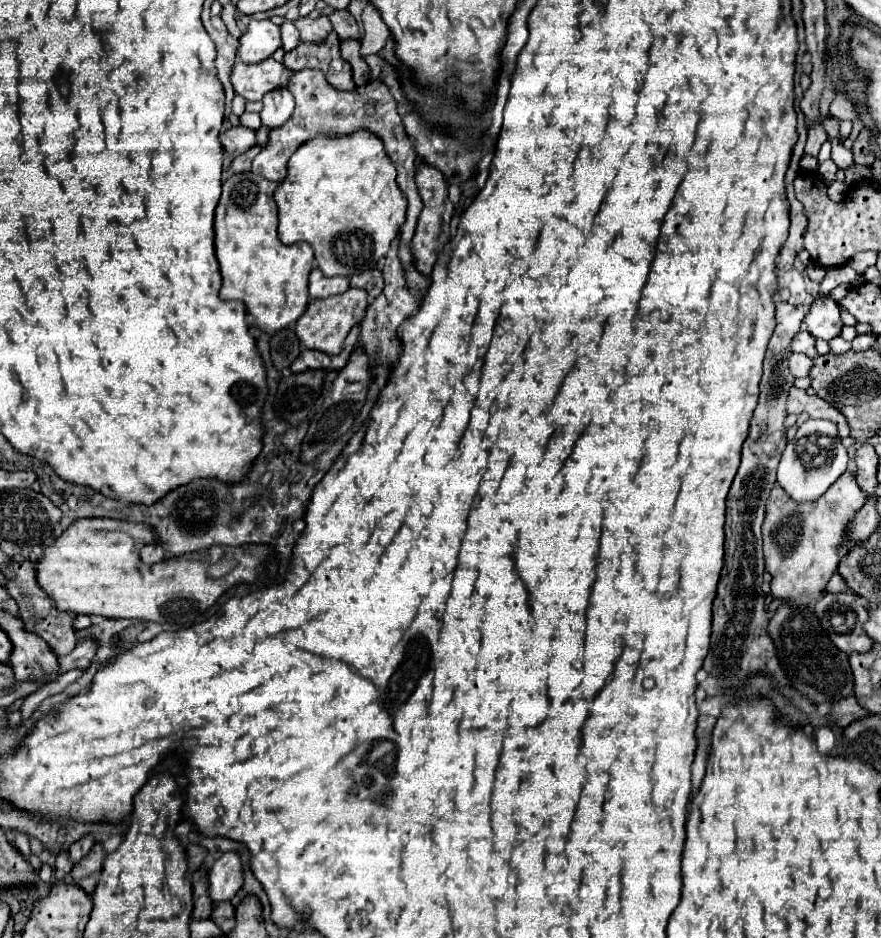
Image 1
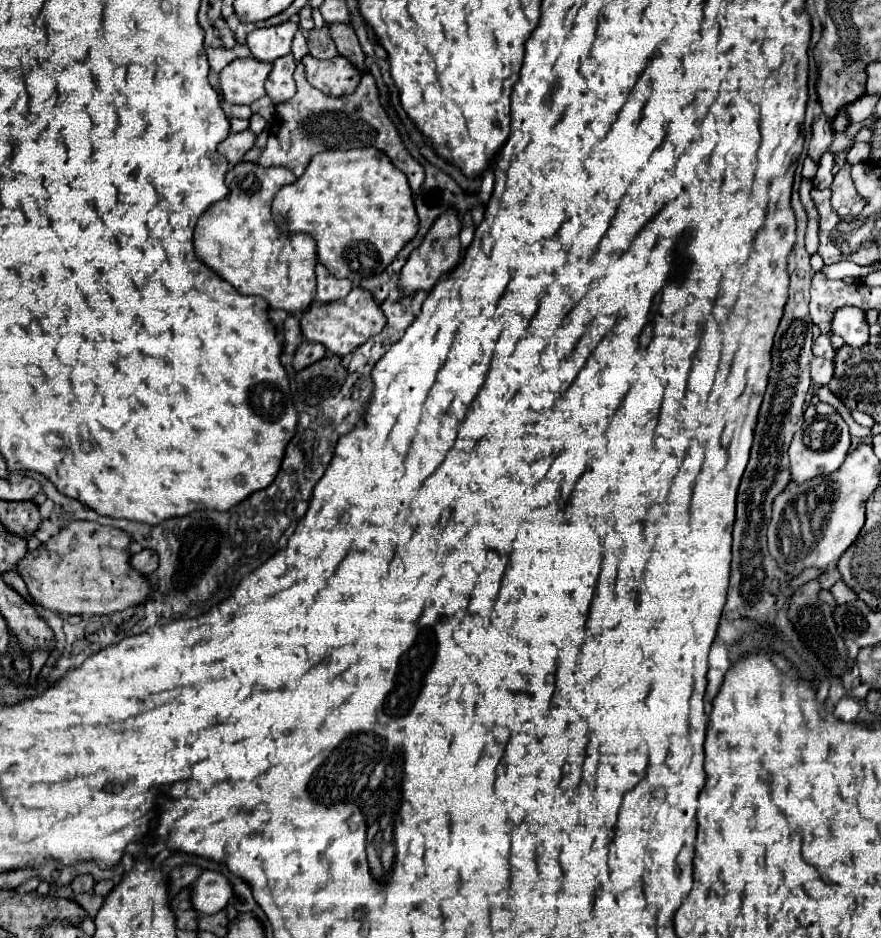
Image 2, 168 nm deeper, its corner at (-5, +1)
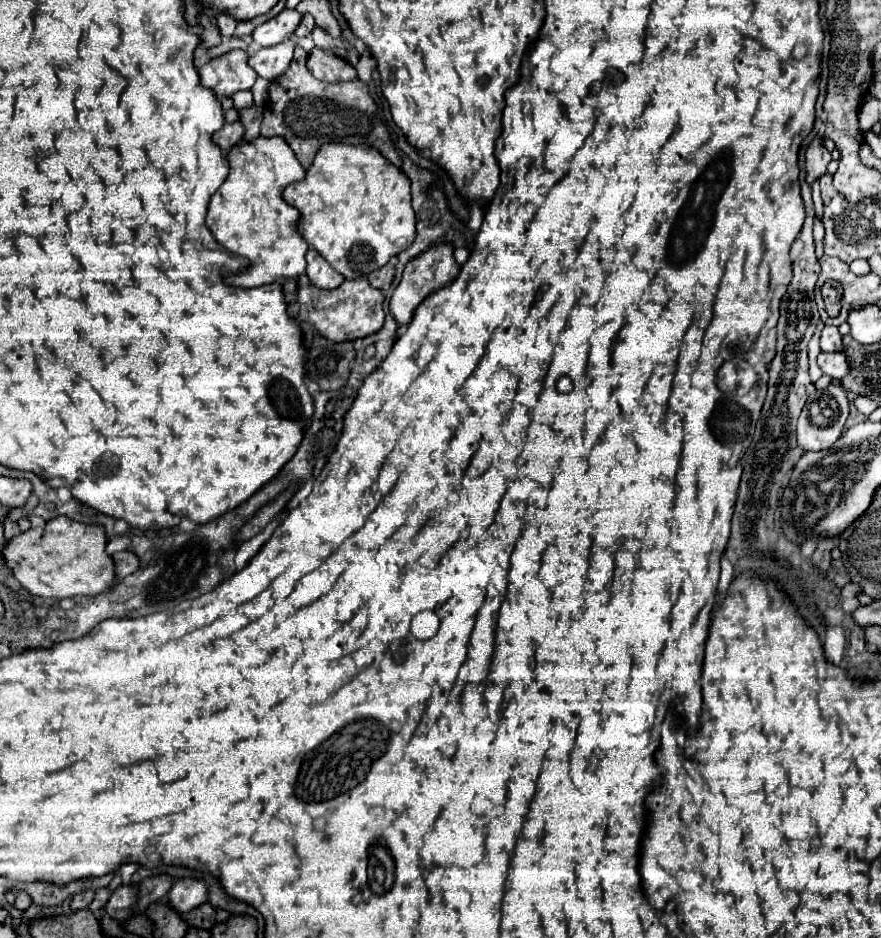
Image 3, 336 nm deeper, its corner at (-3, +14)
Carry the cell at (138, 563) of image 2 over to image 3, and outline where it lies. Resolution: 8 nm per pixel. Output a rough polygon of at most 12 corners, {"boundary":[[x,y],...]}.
{"boundary":[[130,550],[112,554],[120,580],[140,568],[138,556]]}

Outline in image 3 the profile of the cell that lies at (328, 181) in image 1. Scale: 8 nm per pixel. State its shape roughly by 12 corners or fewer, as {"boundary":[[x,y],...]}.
{"boundary":[[324,144],[284,190],[344,278],[416,234],[410,180],[376,148]]}

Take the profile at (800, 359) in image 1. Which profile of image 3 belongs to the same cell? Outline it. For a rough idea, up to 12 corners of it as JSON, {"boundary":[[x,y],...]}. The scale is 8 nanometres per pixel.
{"boundary":[[820,352],[818,366],[834,380],[848,372],[842,352]]}

